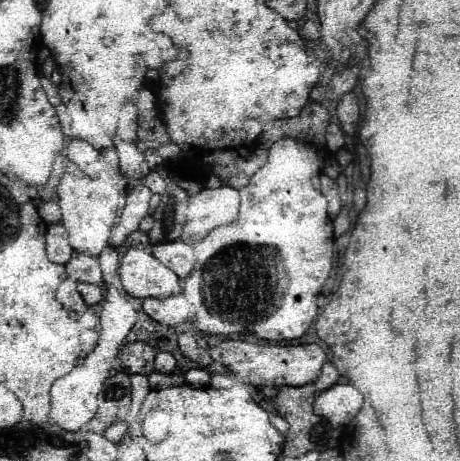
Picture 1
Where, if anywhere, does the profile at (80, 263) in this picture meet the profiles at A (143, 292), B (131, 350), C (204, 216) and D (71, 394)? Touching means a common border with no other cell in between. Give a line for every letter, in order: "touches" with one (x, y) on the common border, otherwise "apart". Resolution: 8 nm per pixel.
A: apart
B: apart
C: apart
D: touches (100, 270)

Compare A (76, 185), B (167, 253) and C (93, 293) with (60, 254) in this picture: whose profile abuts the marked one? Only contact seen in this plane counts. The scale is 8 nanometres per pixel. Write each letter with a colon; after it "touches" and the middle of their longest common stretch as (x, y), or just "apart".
A: touches (66, 236)
B: apart
C: apart

